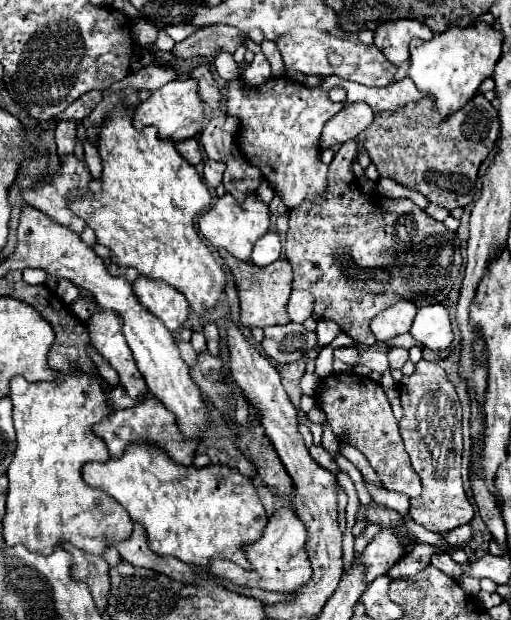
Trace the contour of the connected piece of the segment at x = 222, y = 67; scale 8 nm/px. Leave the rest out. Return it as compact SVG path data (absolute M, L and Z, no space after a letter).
M218 51L216 57L214 57L214 67L216 67L216 73L230 81L230 79L236 79L238 77L238 69L236 69L236 61L234 57L228 53L228 51Z

